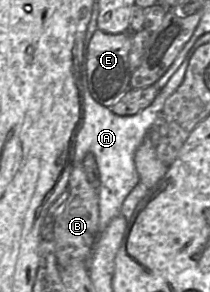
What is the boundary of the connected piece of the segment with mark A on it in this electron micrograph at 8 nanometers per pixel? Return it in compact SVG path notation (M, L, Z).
M85 87L85 92L81 92L82 121L75 139L73 167L82 164L87 154L95 157L99 171L99 232L103 231L114 217L121 215L125 198L140 182L134 163L135 152L169 96L170 93L157 95L142 111L131 116L119 116L109 107L97 102L88 87Z

